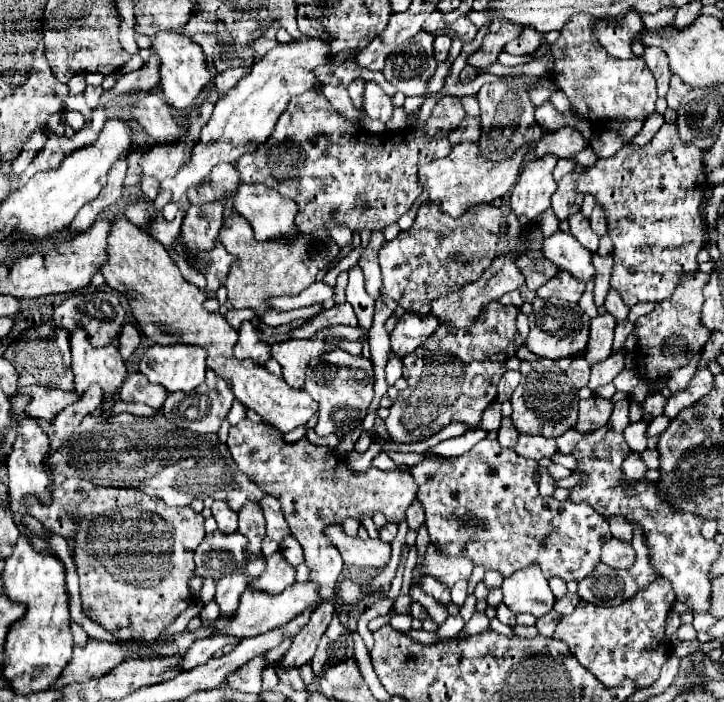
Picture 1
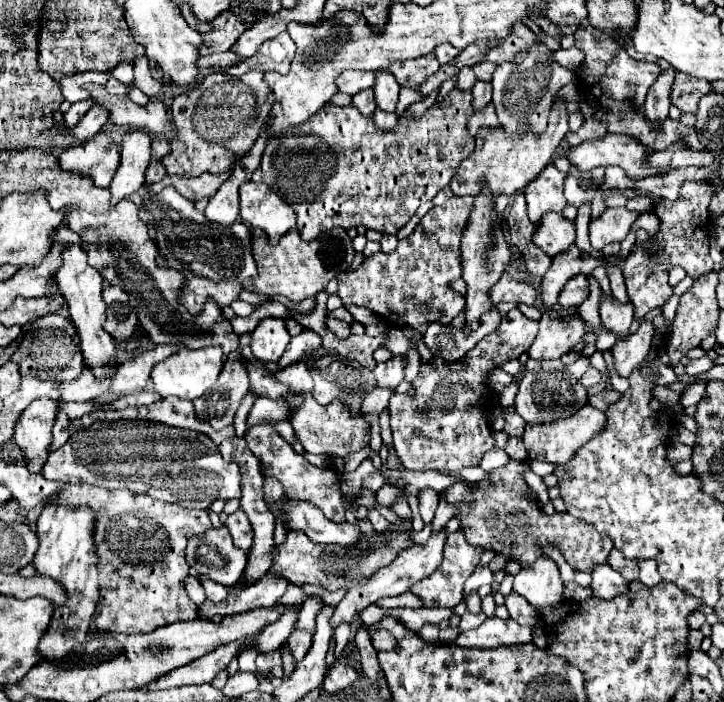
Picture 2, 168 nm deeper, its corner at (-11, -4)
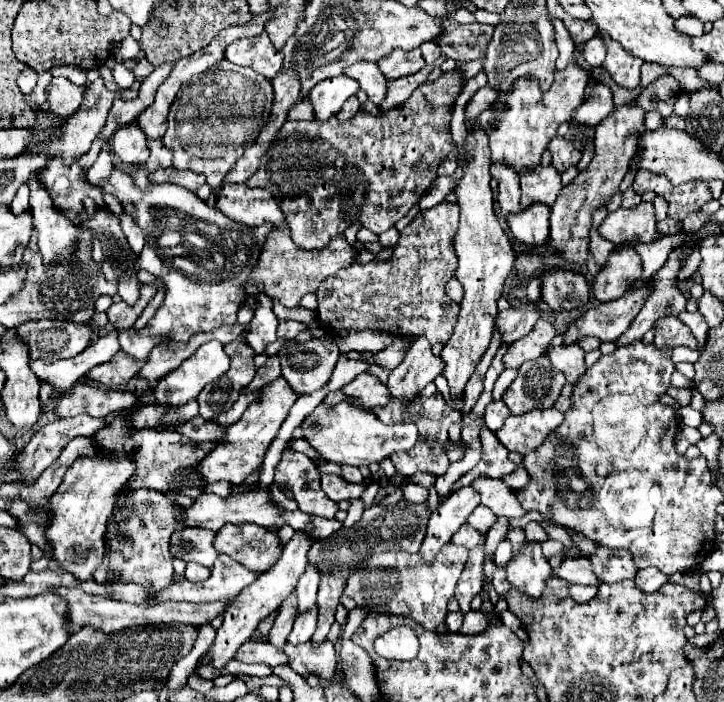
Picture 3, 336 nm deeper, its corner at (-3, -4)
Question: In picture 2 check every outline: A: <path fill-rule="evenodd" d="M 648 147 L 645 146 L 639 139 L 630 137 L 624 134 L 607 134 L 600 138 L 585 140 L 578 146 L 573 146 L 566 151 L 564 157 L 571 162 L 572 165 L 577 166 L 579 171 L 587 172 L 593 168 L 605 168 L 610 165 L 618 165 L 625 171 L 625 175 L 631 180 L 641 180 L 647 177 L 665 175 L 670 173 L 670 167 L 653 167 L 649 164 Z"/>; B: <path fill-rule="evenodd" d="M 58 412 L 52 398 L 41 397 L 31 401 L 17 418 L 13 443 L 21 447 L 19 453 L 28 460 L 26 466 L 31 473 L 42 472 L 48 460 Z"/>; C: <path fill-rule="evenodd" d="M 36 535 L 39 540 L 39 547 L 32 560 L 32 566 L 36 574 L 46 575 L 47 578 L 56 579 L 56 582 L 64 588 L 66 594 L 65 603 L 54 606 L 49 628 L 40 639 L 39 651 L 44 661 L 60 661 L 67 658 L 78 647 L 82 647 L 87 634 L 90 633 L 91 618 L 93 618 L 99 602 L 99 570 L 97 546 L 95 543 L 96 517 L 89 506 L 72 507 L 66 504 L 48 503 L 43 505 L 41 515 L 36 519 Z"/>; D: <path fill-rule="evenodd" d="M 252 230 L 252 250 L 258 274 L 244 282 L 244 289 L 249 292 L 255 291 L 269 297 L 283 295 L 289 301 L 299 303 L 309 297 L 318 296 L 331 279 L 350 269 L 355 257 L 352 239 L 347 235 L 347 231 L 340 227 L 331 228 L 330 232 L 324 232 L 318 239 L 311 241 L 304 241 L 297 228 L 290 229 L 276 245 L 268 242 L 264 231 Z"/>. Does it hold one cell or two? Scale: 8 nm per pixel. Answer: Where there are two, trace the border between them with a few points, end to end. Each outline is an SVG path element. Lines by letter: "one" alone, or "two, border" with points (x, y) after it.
A: one
B: one
C: one
D: one

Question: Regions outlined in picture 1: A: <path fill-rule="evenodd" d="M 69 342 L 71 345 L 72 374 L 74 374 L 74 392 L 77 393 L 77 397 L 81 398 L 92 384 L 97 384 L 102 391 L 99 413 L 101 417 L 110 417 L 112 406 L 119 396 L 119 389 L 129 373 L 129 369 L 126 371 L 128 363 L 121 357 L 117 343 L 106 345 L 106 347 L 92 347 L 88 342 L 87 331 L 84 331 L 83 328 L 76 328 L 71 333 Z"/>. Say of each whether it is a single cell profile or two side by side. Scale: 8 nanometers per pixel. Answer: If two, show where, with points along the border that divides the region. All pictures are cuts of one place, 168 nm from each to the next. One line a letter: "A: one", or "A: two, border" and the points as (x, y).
A: one

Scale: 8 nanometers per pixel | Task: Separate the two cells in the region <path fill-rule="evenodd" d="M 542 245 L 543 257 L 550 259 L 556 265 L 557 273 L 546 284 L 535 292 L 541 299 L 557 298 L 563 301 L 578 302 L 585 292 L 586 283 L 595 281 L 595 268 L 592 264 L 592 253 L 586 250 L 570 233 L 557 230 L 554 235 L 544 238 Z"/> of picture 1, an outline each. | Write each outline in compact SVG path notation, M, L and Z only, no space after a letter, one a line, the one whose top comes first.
M557 230L554 235L544 238L543 257L550 259L557 270L571 273L574 278L588 283L595 281L592 253L586 250L570 233Z
M557 270L556 275L553 275L546 284L542 285L535 292L541 299L557 298L563 301L578 302L585 292L586 283L580 281L571 273Z

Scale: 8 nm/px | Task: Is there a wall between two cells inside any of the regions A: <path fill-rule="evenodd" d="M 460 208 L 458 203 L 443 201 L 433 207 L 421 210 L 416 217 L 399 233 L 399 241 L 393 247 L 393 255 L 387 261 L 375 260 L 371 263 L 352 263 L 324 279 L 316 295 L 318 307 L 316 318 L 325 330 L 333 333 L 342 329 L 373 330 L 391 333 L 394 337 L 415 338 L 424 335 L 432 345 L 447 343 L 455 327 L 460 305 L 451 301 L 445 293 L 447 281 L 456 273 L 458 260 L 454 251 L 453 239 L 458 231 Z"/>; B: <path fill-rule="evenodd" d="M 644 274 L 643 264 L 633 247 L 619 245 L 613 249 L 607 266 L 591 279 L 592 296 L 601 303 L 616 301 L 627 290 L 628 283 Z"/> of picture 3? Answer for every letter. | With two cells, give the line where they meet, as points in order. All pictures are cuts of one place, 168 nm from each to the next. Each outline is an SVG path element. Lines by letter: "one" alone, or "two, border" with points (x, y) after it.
A: one
B: one

